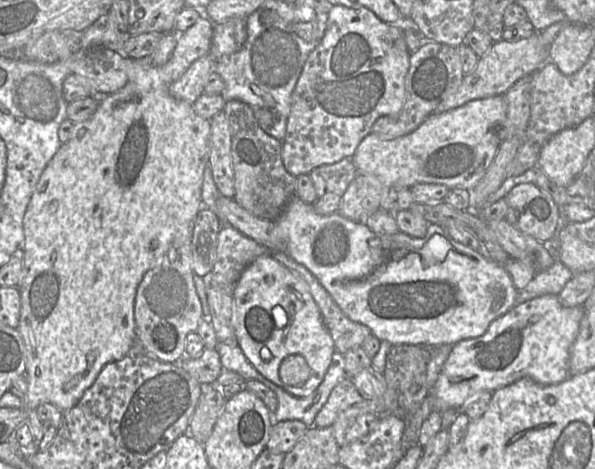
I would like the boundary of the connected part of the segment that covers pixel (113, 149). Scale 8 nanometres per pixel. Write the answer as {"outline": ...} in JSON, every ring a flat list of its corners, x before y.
{"outline":[[205,16,200,17,189,29,179,33,176,47,169,61,157,66,149,60,134,60,128,67,127,84,115,93,97,96,99,105,93,116,83,122,73,125,70,138,62,143,59,150,43,171,27,206,24,218,24,267,22,279,18,285,21,295,21,312,17,330,21,334,26,350,26,372,28,388,22,398,24,409,28,411,27,421,30,425,33,439,37,439,37,431,42,435,43,423,36,409,42,404,53,404,61,411,73,408,84,392,94,383,105,365,120,361,126,357,136,342,134,322,134,301,137,287,147,271,160,264,170,248,178,248,191,239,193,221,203,208,201,190,204,170,208,166,209,139,211,126,208,120,196,114,189,102,180,100,170,93,170,84,179,79,189,66,197,59,210,53,214,23]]}

